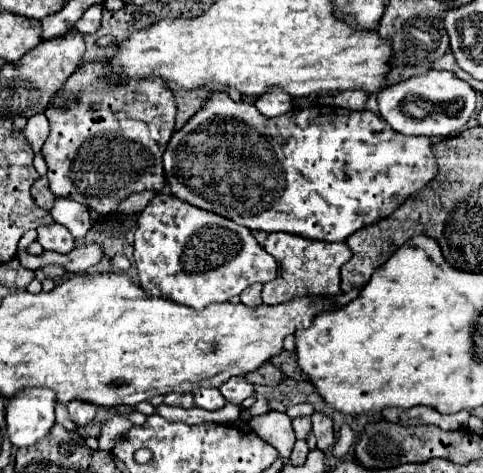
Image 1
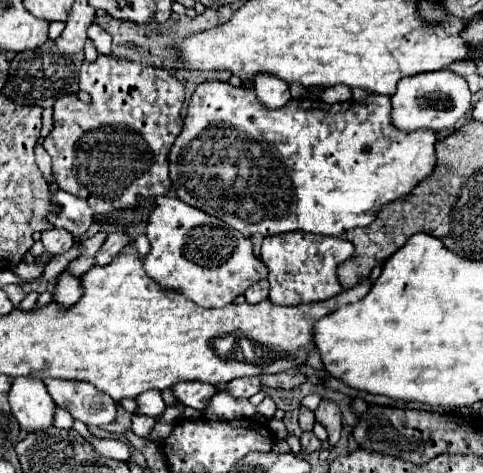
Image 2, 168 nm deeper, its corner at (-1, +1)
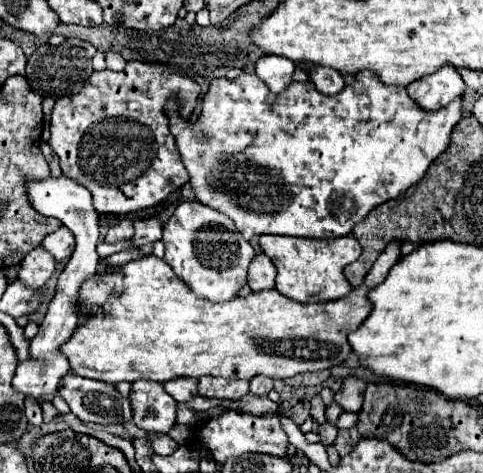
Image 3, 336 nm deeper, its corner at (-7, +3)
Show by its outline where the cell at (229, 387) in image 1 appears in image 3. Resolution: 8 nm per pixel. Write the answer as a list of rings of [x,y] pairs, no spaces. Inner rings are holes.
[[[252,377],[250,379],[250,393],[254,395],[268,395],[274,389],[274,381],[270,377]]]

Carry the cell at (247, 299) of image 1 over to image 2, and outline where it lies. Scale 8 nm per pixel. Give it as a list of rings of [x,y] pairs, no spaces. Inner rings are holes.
[[[262,279],[262,281],[254,283],[254,285],[244,293],[244,297],[246,297],[248,303],[262,303],[262,301],[266,301],[266,299],[268,299],[268,281]]]

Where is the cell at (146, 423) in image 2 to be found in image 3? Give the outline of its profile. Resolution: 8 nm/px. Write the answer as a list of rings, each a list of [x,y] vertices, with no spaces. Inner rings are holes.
[[[148,433],[150,441],[152,441],[152,449],[154,453],[166,457],[166,455],[172,455],[176,449],[178,449],[178,443],[172,441],[168,435],[156,435],[156,433]]]

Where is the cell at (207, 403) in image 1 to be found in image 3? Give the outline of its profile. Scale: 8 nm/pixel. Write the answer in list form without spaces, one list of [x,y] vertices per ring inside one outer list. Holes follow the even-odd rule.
[[[172,379],[164,383],[164,391],[178,403],[188,403],[196,395],[196,379]]]

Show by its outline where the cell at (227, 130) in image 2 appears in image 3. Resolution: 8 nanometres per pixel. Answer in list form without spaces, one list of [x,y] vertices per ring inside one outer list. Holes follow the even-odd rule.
[[[372,71],[356,73],[354,81],[348,83],[340,93],[336,93],[332,97],[318,93],[316,87],[312,85],[312,81],[304,81],[304,83],[292,81],[284,93],[276,95],[264,85],[264,81],[260,81],[260,77],[250,75],[250,73],[242,73],[234,81],[228,81],[224,77],[214,79],[210,83],[208,93],[202,99],[202,117],[198,119],[198,123],[192,125],[192,123],[180,121],[178,125],[172,127],[172,133],[176,137],[176,145],[178,145],[178,151],[182,155],[182,161],[190,173],[190,183],[192,183],[192,191],[196,195],[196,199],[200,203],[228,215],[244,239],[250,239],[254,235],[264,235],[264,233],[292,235],[292,237],[314,237],[314,239],[336,239],[336,237],[350,235],[354,225],[360,223],[368,215],[368,211],[372,211],[374,207],[378,207],[390,199],[396,199],[408,187],[416,185],[416,181],[420,181],[424,177],[424,173],[428,171],[430,163],[440,153],[444,153],[444,149],[448,147],[450,131],[460,121],[460,117],[462,117],[462,99],[448,103],[444,109],[428,113],[406,93],[406,87],[384,85],[382,81],[378,81],[378,77]],[[226,179],[234,179],[240,185],[240,189],[228,189]]]

